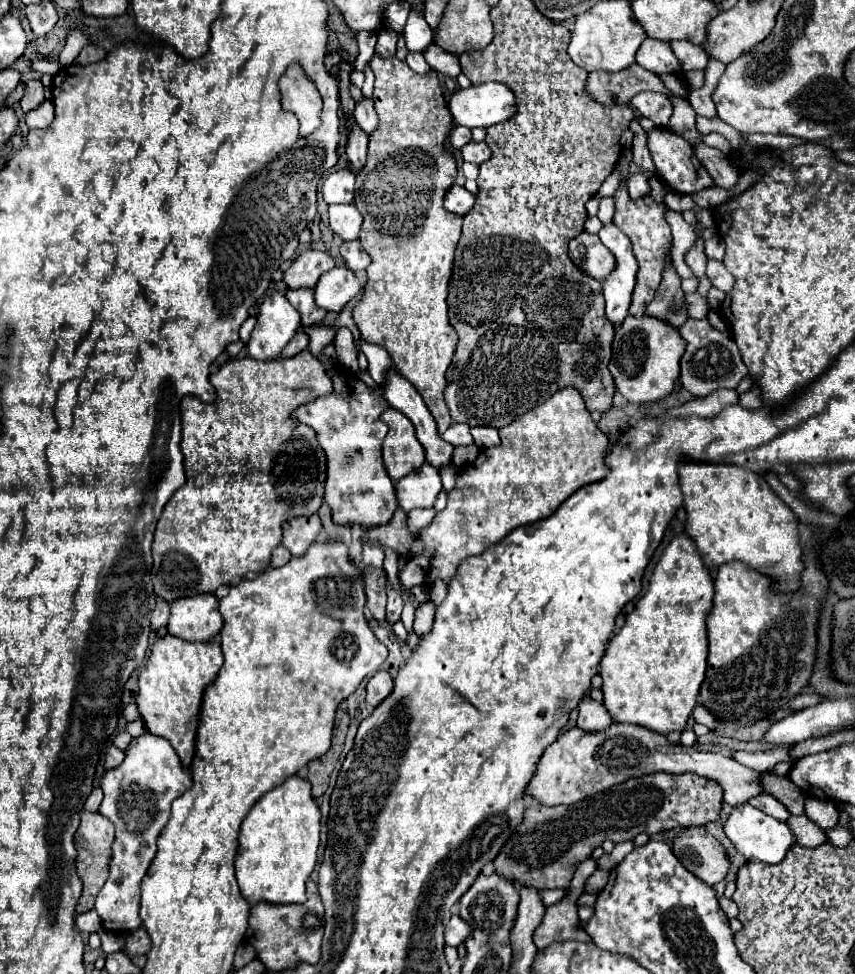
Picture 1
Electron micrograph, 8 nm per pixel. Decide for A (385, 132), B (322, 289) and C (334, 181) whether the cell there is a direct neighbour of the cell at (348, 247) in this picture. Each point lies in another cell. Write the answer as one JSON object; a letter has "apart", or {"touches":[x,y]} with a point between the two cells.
{"A":{"touches":[366,252]},"B":{"touches":[347,266]},"C":"apart"}

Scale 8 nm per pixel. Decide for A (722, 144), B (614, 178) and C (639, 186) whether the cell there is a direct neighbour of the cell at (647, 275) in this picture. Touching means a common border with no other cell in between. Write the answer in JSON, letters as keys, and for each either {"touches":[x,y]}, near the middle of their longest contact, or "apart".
{"A":"apart","B":{"touches":[618,187]},"C":{"touches":[629,196]}}

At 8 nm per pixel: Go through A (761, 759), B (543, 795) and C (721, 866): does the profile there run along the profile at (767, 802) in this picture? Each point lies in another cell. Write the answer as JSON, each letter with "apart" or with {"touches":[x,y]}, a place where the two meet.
{"A":"apart","B":{"touches":[755,796]},"C":"apart"}

